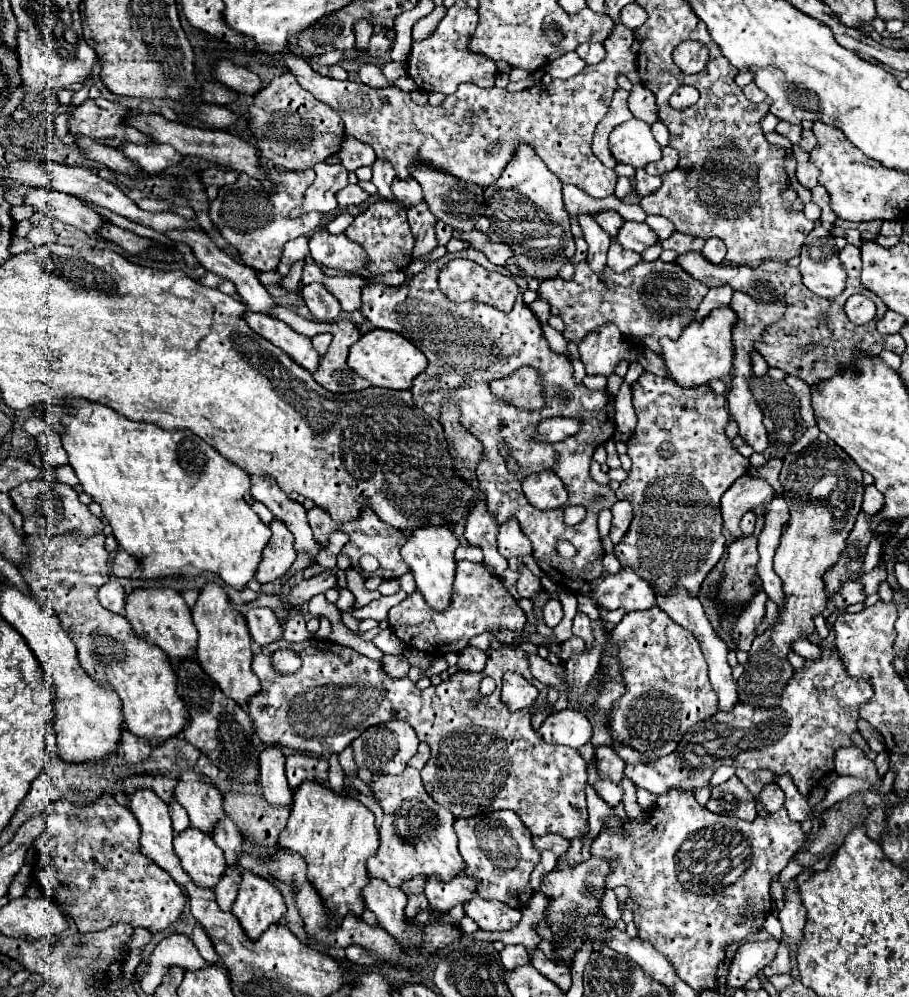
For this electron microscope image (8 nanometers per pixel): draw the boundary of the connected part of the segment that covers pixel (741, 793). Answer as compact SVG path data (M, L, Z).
M731 776L727 782L711 788L711 798L707 802L707 808L715 814L737 816L747 822L753 822L757 816L755 800L747 790L747 786L737 776Z

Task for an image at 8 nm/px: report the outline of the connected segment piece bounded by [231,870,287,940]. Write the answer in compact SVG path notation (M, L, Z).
M251 870L243 872L243 882L231 912L239 918L245 934L249 934L251 940L259 938L269 924L279 922L285 910L287 908L281 892L269 880L253 874Z

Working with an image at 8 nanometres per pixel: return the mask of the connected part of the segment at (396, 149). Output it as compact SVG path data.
M615 24L605 40L605 60L585 66L577 76L557 80L553 92L545 90L541 84L533 84L521 92L507 92L497 86L479 88L461 84L441 106L417 106L409 92L397 90L395 86L373 90L363 82L325 78L303 58L293 54L287 54L283 64L287 64L305 90L313 92L317 100L325 102L341 116L345 134L369 144L377 158L391 162L397 178L411 178L409 166L427 162L427 166L445 170L445 174L487 188L497 182L517 146L527 142L563 184L573 184L593 198L605 198L613 194L617 174L591 152L591 138L597 122L601 122L611 104L617 88L615 76L635 70L635 56L629 52L631 44L633 30Z

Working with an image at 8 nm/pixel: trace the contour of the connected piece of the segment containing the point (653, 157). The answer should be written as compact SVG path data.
M631 118L613 128L609 136L609 148L617 162L645 168L649 162L661 160L661 146L653 138L649 124Z

